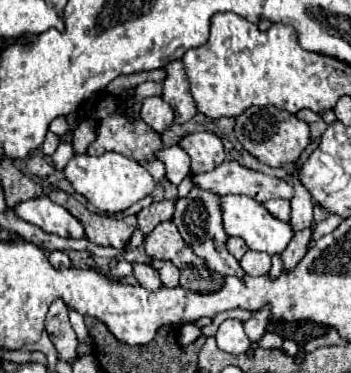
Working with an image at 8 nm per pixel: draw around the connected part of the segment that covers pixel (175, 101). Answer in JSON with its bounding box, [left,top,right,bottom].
[162,61,198,123]

